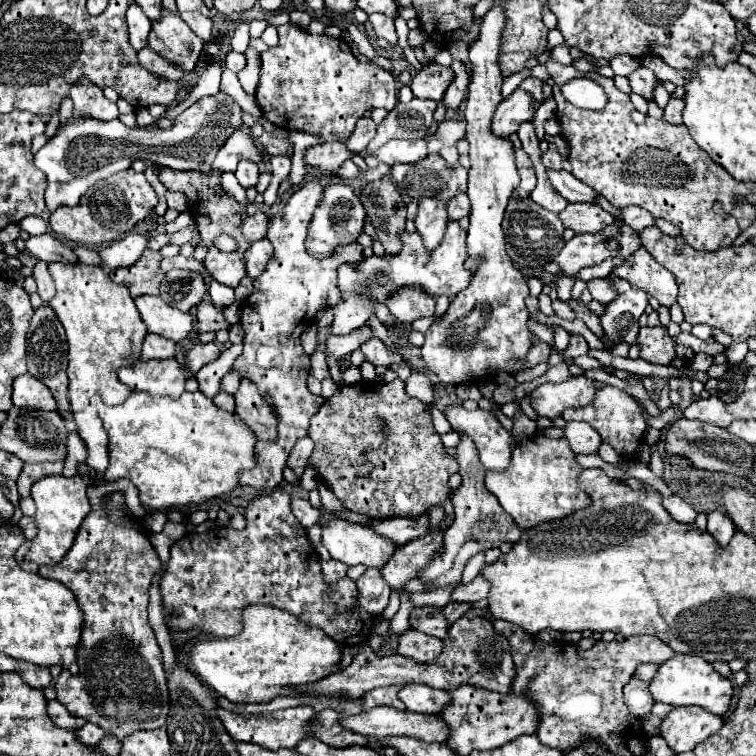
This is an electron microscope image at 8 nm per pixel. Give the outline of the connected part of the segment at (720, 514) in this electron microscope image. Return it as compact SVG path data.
M716 509L708 515L708 533L716 539L716 543L720 547L726 547L734 535L736 527L732 525L732 521L724 515L724 511Z

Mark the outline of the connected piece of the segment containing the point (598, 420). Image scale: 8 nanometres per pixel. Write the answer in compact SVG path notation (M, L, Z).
M688 376L680 378L682 386L679 389L679 393L682 397L682 401L678 405L672 405L669 408L662 411L659 417L646 417L643 415L642 410L636 401L624 393L622 389L616 389L616 387L610 387L610 385L604 385L602 389L598 389L596 393L596 401L592 405L586 405L586 407L576 407L576 409L566 409L562 413L562 417L566 421L586 421L590 423L596 431L600 434L602 441L612 445L620 455L626 455L626 457L634 457L634 453L638 451L640 443L642 443L642 437L644 437L644 429L651 426L668 426L672 419L678 412L684 411L691 403L692 396L694 395L691 390L691 379Z

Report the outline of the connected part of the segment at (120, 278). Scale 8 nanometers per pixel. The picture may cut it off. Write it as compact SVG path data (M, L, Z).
M146 247L142 257L132 267L114 269L114 271L110 271L110 277L116 283L128 283L132 297L146 295L146 293L158 295L160 293L160 283L166 277L160 269L160 261L162 261L160 251L154 251L154 249Z

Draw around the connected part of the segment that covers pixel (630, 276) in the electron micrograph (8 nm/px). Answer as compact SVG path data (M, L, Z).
M644 247L628 255L628 259L622 265L614 267L612 275L626 279L632 287L638 287L648 295L656 297L660 305L670 307L672 303L676 303L676 277L664 265L660 265Z

